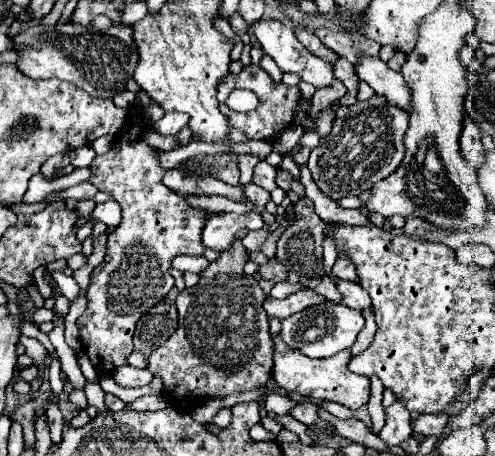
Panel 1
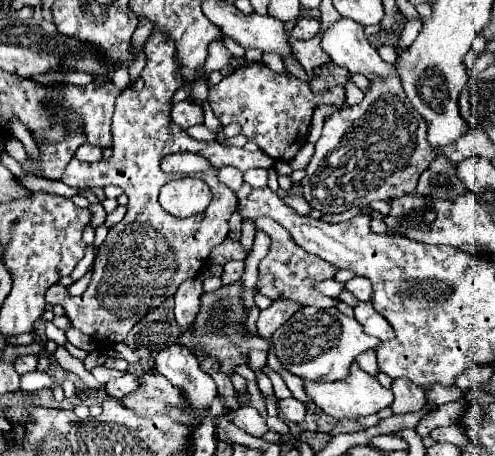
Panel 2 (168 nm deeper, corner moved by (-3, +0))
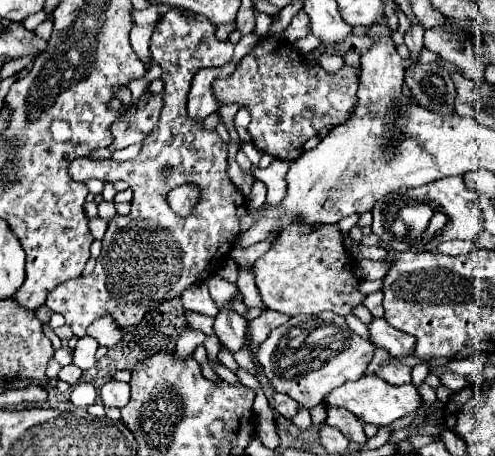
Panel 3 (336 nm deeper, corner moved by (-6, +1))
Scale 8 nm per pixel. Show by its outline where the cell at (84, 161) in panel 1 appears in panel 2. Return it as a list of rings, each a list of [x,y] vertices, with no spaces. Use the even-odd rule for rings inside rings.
[[[82,144],[82,146],[76,150],[74,156],[76,156],[80,162],[98,162],[98,160],[102,160],[102,150],[96,148],[96,146],[92,146],[92,144]]]

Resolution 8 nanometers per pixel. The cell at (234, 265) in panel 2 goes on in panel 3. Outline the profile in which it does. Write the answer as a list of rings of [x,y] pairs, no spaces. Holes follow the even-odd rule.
[[[219,311],[219,315],[215,317],[215,325],[213,325],[221,345],[225,345],[231,353],[237,353],[243,343],[245,343],[245,329],[247,329],[247,321],[233,313],[233,311]]]

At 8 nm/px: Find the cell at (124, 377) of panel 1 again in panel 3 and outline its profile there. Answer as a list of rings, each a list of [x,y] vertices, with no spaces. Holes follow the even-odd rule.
[[[111,379],[101,387],[101,403],[103,407],[125,407],[129,403],[129,383],[119,383]]]

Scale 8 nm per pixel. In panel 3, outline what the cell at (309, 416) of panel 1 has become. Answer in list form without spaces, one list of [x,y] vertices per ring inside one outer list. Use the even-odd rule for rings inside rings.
[[[273,393],[273,401],[275,401],[275,411],[277,411],[281,417],[291,419],[291,417],[297,413],[295,401],[291,401],[287,395],[283,395],[283,393]]]

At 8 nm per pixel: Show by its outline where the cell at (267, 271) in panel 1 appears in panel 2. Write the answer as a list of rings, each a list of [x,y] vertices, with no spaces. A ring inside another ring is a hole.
[[[270,216],[256,218],[256,226],[272,238],[270,250],[268,250],[266,258],[258,266],[258,270],[260,270],[260,278],[258,278],[258,284],[256,284],[258,286],[258,292],[264,294],[264,296],[268,296],[270,300],[290,298],[290,300],[296,300],[296,302],[300,302],[304,306],[316,306],[316,308],[336,306],[336,300],[334,298],[328,298],[328,296],[324,296],[324,294],[320,294],[320,292],[314,290],[314,282],[332,278],[338,270],[332,264],[328,264],[326,260],[320,260],[320,256],[310,254],[304,248],[300,248],[292,240],[290,232],[280,226],[276,220],[272,220]]]

